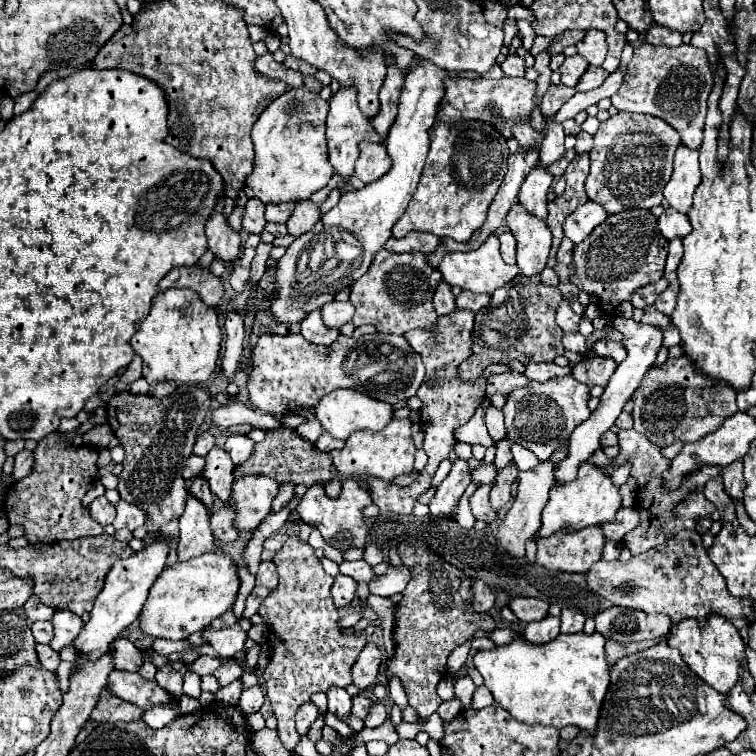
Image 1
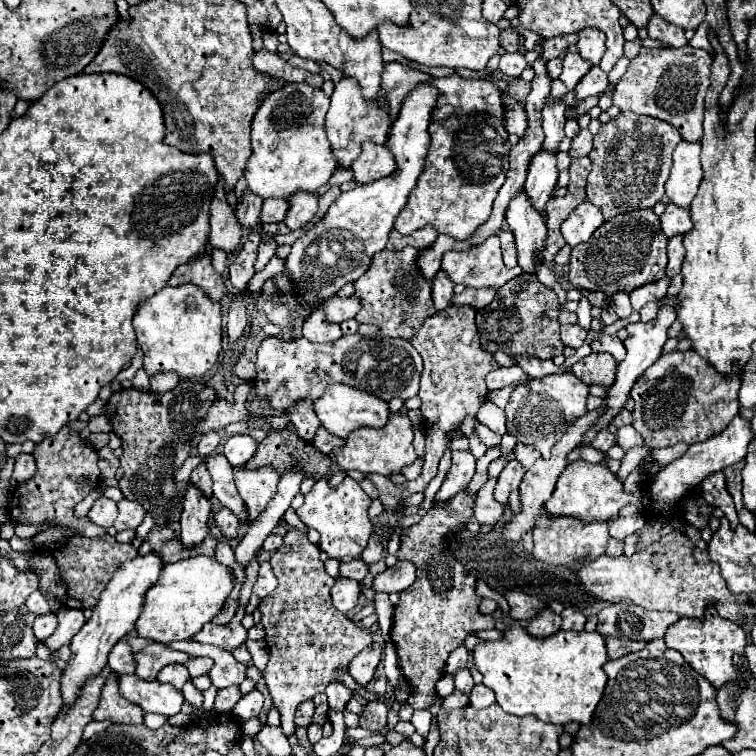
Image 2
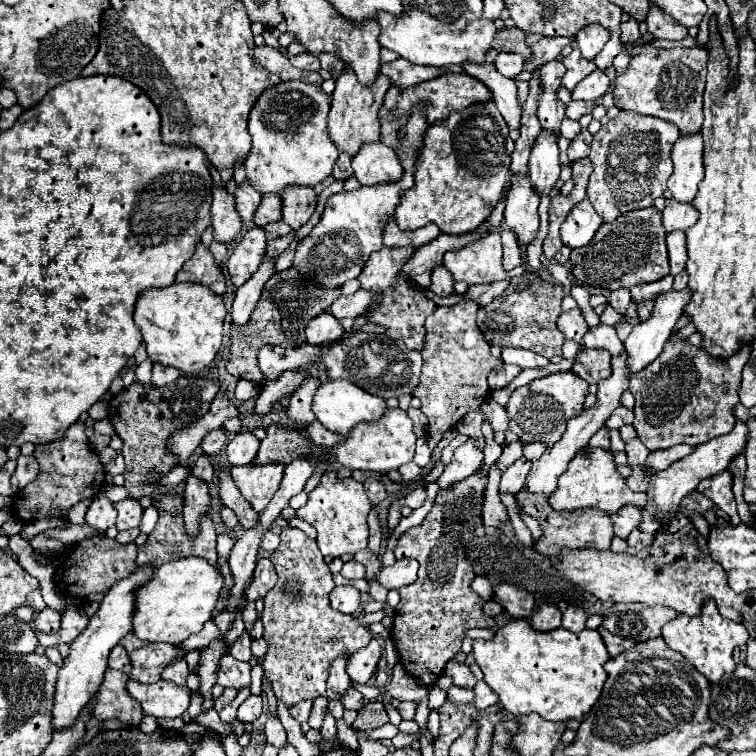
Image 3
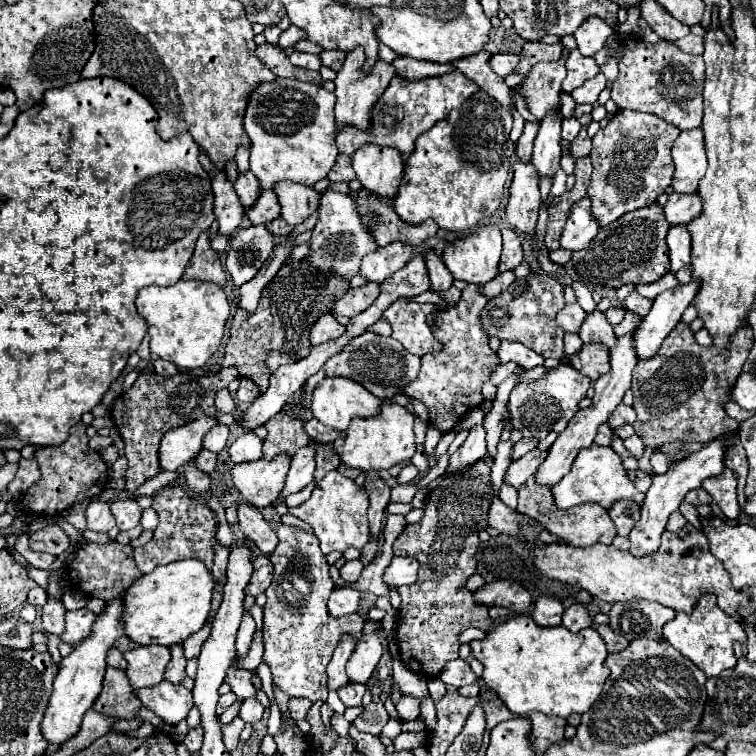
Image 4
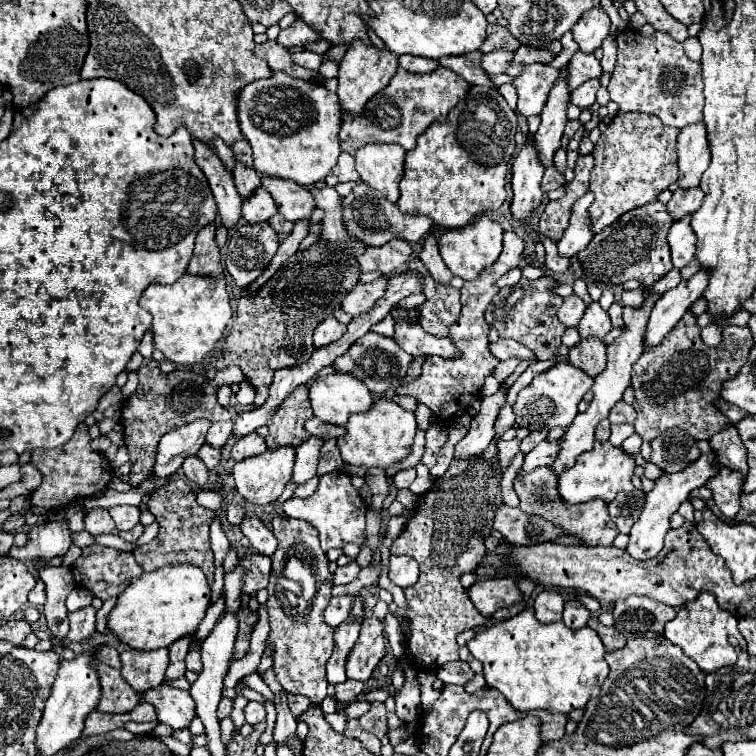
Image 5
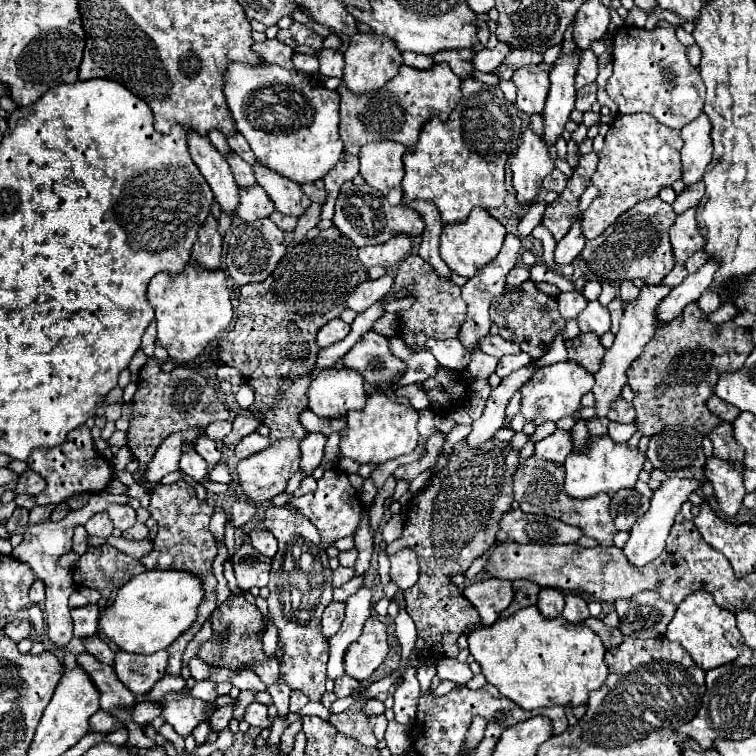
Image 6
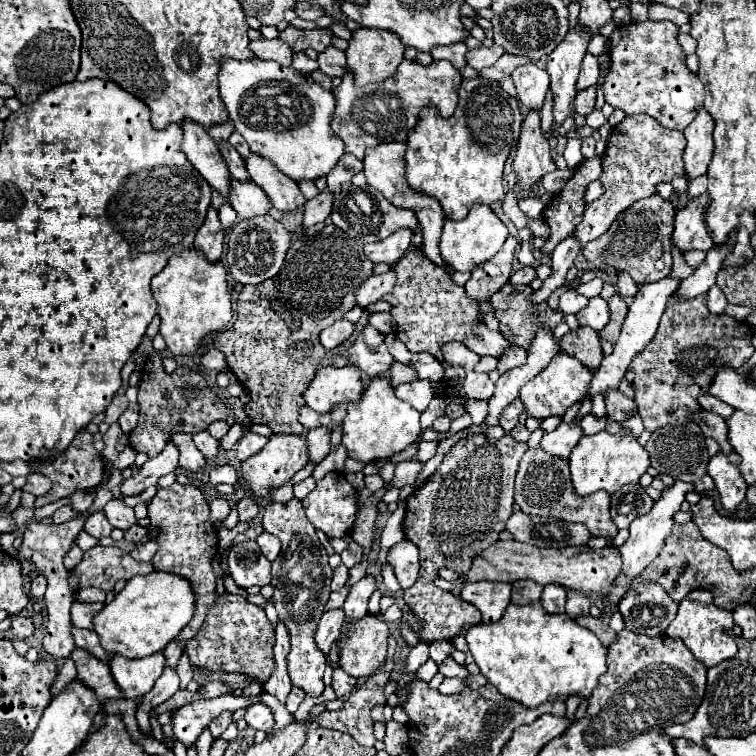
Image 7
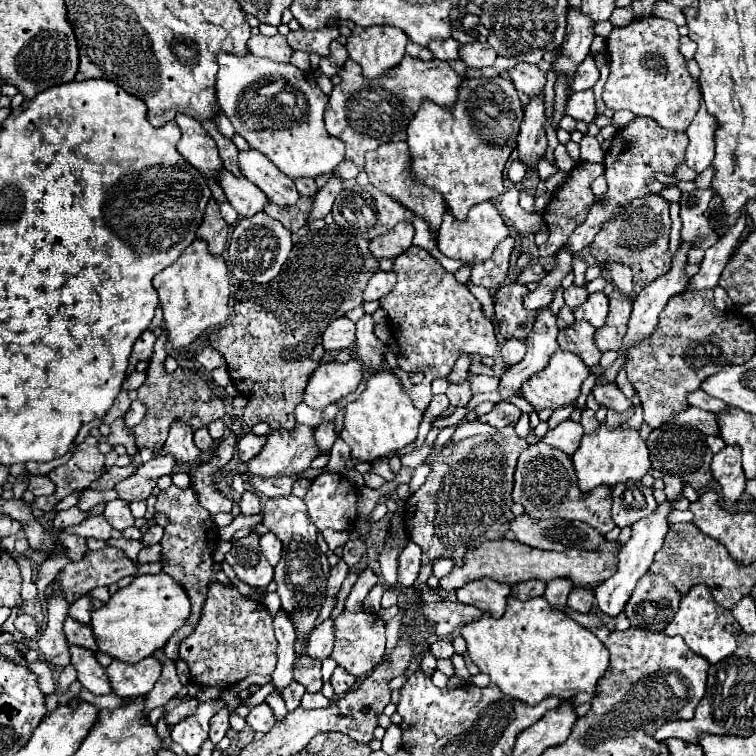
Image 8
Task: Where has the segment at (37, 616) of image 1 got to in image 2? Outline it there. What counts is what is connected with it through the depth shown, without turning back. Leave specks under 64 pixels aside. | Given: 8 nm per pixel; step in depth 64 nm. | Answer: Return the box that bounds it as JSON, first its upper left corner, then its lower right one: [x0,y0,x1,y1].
[26,590,50,616]

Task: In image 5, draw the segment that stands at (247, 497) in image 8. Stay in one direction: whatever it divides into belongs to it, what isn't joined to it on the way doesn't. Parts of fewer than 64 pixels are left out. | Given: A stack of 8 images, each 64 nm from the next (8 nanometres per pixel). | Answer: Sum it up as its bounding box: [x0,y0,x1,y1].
[226,504,246,526]

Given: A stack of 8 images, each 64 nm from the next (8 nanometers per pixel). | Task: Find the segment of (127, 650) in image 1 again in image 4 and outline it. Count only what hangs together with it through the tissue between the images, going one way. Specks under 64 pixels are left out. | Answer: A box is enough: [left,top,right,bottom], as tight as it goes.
[106,648,128,670]

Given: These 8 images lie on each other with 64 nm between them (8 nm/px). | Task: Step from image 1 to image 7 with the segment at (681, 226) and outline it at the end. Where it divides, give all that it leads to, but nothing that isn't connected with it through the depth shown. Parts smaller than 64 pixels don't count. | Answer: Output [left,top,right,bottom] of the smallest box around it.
[688,174,708,198]

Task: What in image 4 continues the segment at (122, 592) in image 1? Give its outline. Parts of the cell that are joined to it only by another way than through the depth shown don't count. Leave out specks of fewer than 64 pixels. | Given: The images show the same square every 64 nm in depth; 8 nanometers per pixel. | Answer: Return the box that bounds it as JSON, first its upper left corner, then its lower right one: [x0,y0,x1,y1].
[40,598,124,746]

